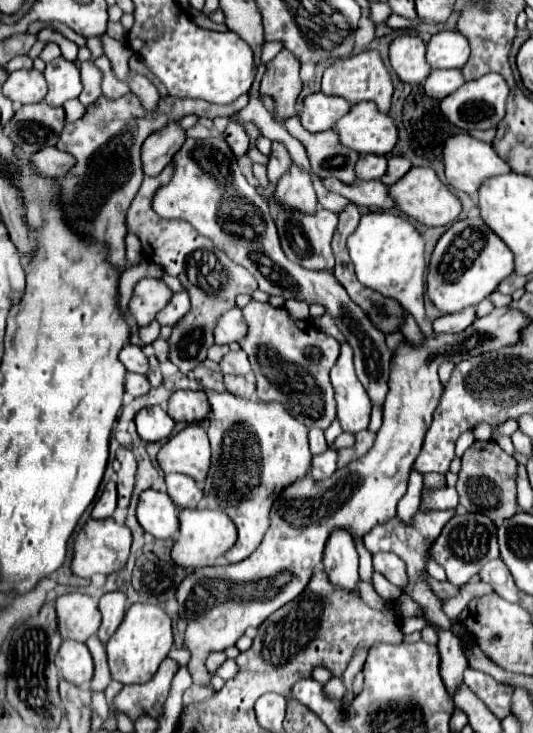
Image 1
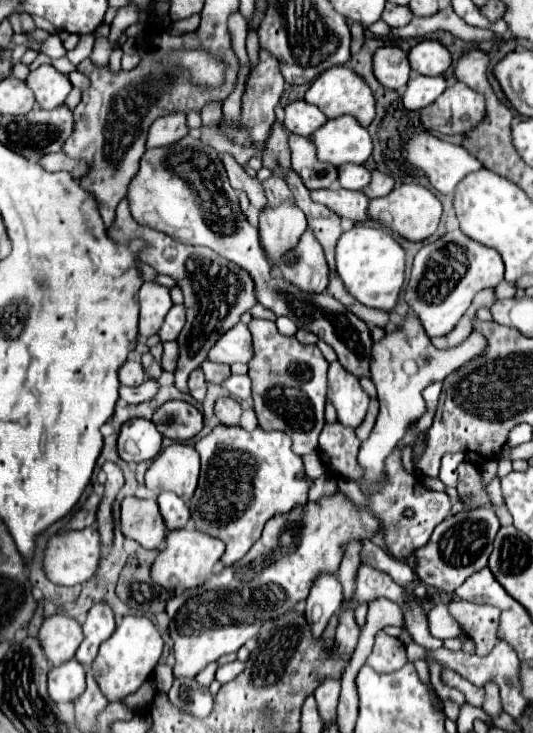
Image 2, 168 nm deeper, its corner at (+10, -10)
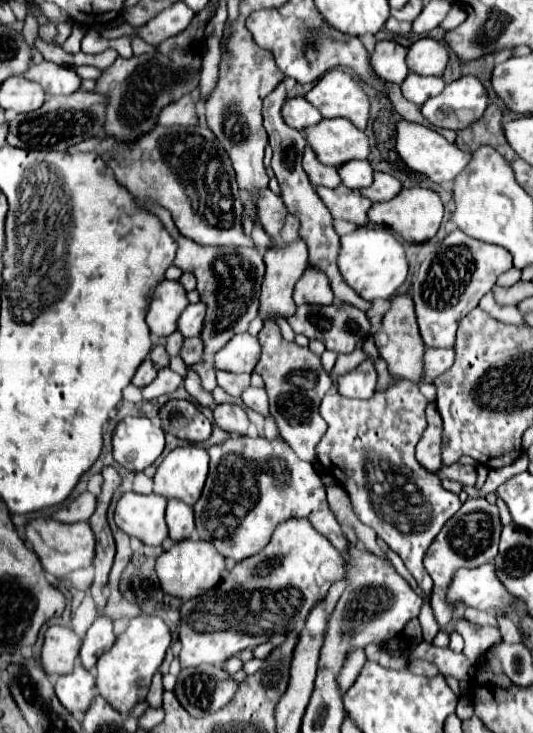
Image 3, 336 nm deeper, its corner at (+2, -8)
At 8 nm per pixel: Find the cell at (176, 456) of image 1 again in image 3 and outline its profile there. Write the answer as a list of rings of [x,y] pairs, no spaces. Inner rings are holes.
[[[188,444],[188,446],[182,446],[182,448],[176,448],[172,450],[164,460],[162,464],[158,466],[156,470],[156,476],[154,476],[154,494],[158,496],[164,496],[164,498],[178,498],[178,500],[186,500],[186,504],[194,506],[202,488],[204,488],[204,482],[206,482],[206,476],[208,476],[208,452],[196,444]]]

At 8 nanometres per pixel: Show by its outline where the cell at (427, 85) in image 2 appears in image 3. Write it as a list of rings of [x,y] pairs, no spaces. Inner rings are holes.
[[[408,74],[408,80],[402,82],[402,94],[414,104],[424,104],[428,98],[438,96],[444,90],[446,82],[442,76],[418,76]]]

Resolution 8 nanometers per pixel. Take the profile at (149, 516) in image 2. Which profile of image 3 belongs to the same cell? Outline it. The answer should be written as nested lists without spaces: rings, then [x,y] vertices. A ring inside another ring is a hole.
[[[126,492],[116,506],[114,512],[114,522],[118,528],[122,528],[128,536],[136,536],[148,546],[162,546],[162,542],[168,538],[168,526],[164,520],[164,510],[166,510],[166,498],[158,494],[136,494],[136,492]]]

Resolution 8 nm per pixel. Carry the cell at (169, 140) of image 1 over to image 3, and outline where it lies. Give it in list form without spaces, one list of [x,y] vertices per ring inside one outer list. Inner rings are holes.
[[[190,92],[190,96],[184,96],[182,100],[178,100],[178,104],[170,104],[170,108],[164,108],[160,112],[158,124],[160,126],[196,126],[198,100],[200,100],[200,92]]]

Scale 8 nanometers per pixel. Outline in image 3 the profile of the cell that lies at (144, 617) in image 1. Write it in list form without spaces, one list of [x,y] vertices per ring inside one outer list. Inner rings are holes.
[[[138,616],[130,620],[130,626],[116,638],[114,646],[98,658],[96,664],[96,686],[126,716],[136,702],[142,702],[148,694],[150,680],[158,666],[162,664],[166,650],[170,646],[170,632],[162,618],[158,616]]]

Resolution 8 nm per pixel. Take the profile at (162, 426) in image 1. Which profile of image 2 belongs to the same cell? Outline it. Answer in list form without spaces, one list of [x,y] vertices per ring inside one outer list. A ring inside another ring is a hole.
[[[132,418],[122,424],[118,434],[118,454],[124,462],[152,460],[160,452],[162,434],[150,420]]]

